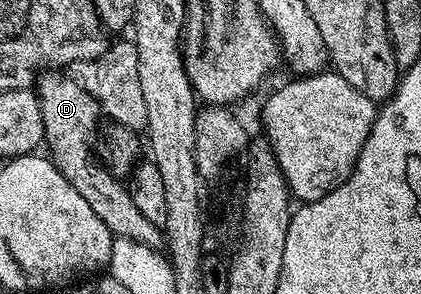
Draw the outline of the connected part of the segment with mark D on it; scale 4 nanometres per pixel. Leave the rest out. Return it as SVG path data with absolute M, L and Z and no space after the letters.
M48 71L39 78L38 84L35 86L34 92L40 98L40 110L42 111L42 123L44 124L44 141L46 142L47 152L50 159L56 165L56 169L70 183L70 187L74 187L74 191L78 191L78 195L82 195L82 199L86 199L86 203L93 208L94 213L98 215L98 219L106 224L108 230L113 236L134 239L143 245L150 246L151 249L159 250L165 244L163 230L156 224L150 223L142 211L134 204L134 199L130 199L128 194L128 186L121 178L115 177L111 171L104 166L95 156L88 157L88 152L93 152L94 145L91 145L92 136L96 133L96 124L102 121L100 105L91 97L88 92L80 86L77 81L73 81L71 77L60 71Z

